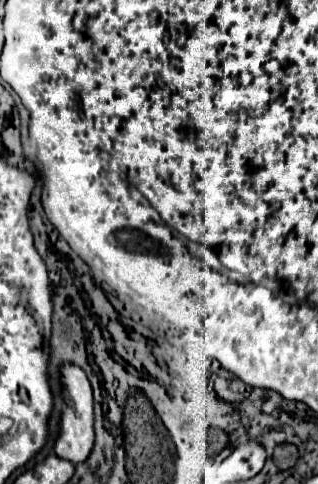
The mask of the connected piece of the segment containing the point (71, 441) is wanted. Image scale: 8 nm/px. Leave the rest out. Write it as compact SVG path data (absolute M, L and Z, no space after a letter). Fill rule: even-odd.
M63 366L63 386L65 386L65 410L61 414L61 434L55 442L55 454L71 464L81 464L91 454L95 444L95 430L93 430L93 394L91 384L85 372L77 366Z

